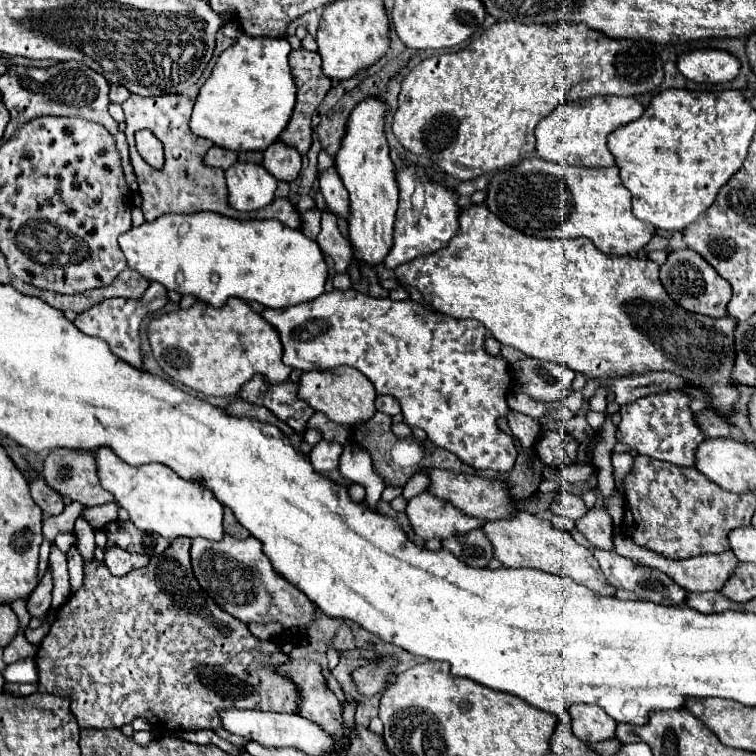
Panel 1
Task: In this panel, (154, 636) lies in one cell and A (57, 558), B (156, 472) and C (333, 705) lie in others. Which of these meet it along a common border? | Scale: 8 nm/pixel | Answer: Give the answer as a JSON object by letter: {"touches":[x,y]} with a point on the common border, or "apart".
{"A":{"touches":[63,602]},"B":{"touches":[182,537]},"C":{"touches":[293,681]}}

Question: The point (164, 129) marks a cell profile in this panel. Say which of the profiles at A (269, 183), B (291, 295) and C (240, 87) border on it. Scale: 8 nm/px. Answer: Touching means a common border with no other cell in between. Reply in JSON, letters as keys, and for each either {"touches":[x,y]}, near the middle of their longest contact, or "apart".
{"A":{"touches":[237,208]},"B":{"touches":[226,216]},"C":{"touches":[192,131]}}

